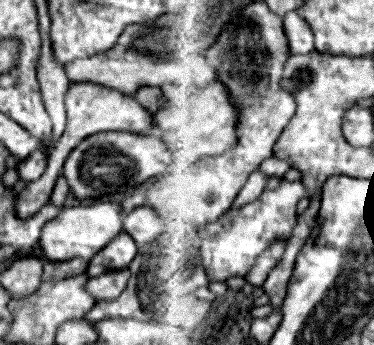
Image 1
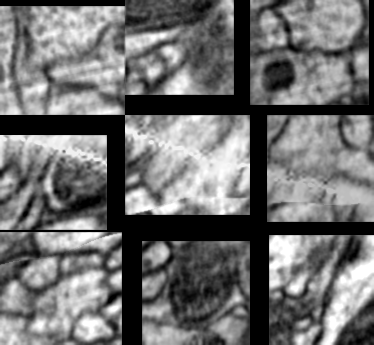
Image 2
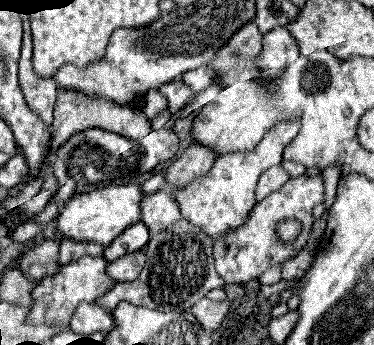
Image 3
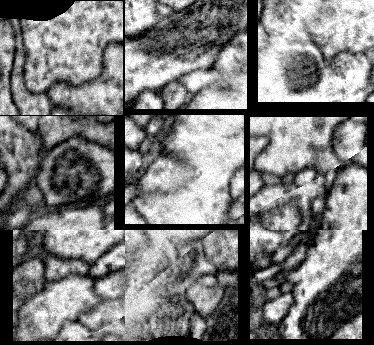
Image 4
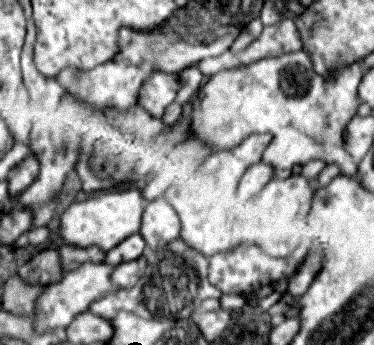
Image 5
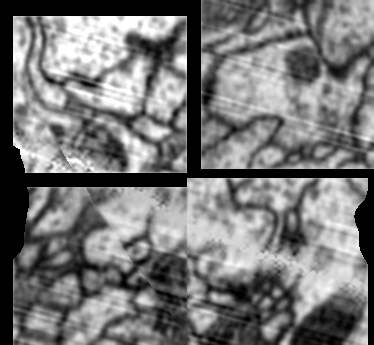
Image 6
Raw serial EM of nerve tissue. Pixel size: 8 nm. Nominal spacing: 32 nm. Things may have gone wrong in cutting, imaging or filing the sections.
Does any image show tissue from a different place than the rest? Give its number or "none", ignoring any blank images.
none

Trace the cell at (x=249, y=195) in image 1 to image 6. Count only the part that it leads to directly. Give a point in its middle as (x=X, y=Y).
(x=270, y=157)

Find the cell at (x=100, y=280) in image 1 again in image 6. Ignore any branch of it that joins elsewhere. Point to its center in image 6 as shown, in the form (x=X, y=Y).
(x=146, y=299)

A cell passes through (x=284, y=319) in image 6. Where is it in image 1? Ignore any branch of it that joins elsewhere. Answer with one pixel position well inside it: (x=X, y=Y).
(x=263, y=329)

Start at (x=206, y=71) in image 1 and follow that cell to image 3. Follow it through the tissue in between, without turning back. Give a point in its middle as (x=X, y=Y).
(x=198, y=81)

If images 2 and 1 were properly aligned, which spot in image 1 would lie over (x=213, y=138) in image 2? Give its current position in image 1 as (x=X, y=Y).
(x=232, y=143)

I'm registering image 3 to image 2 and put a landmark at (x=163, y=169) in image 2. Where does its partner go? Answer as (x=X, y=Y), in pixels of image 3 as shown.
(x=181, y=176)

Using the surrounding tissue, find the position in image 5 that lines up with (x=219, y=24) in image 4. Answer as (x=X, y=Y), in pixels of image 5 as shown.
(x=231, y=11)

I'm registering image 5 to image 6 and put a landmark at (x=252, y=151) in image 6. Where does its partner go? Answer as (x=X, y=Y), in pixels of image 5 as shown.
(x=243, y=167)

